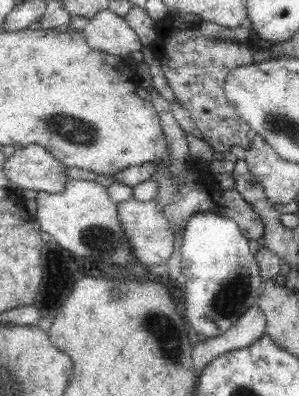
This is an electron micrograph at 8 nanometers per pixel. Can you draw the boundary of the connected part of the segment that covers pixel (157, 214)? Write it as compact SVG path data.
M129 199L126 202L117 204L118 217L124 229L124 235L132 247L133 256L139 260L142 265L149 267L153 264L164 264L164 260L169 260L174 249L174 234L170 223L162 209L156 205L156 202L139 202L135 199Z

